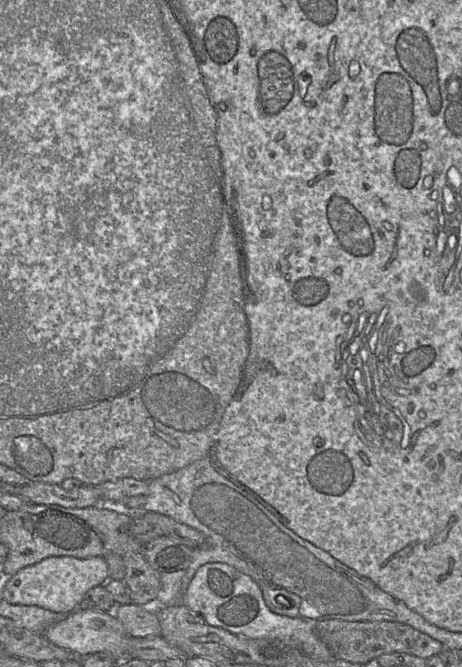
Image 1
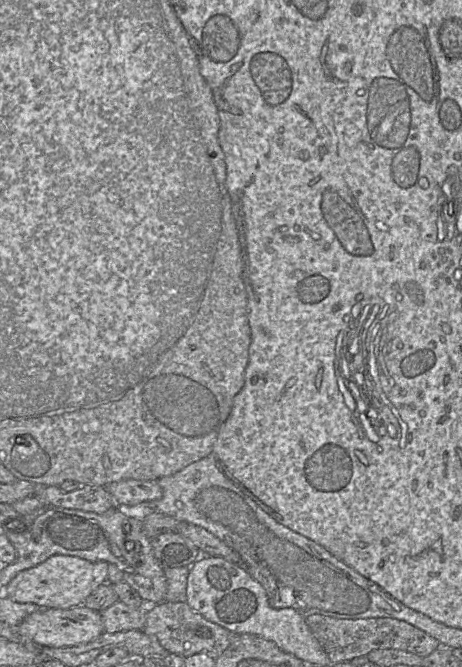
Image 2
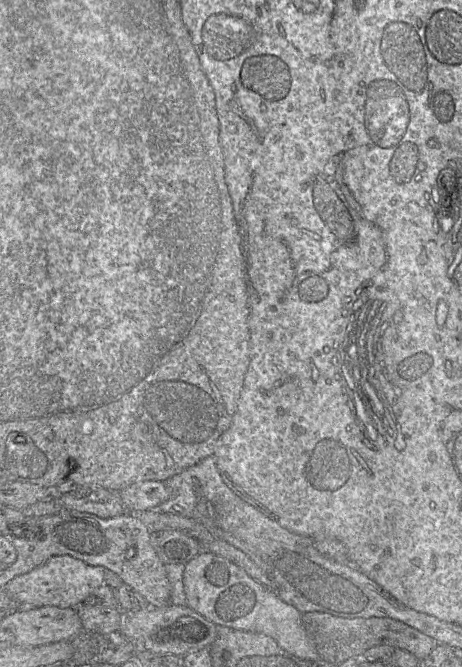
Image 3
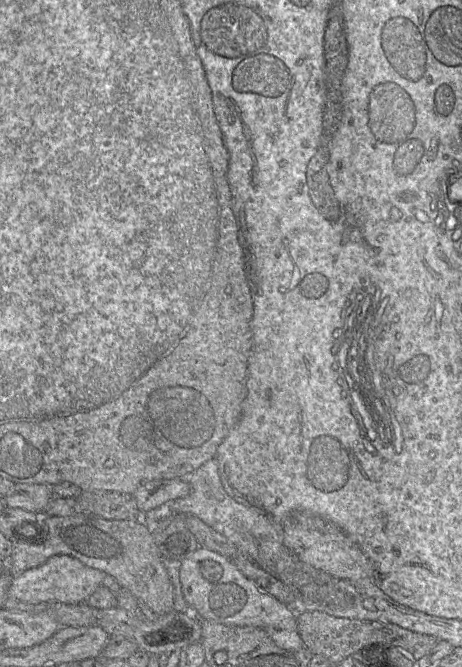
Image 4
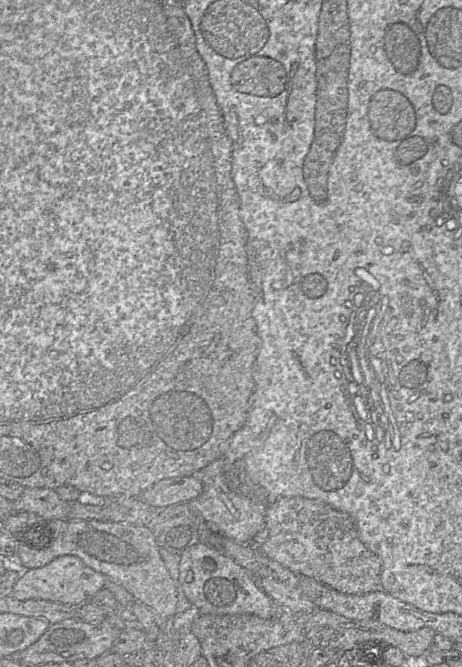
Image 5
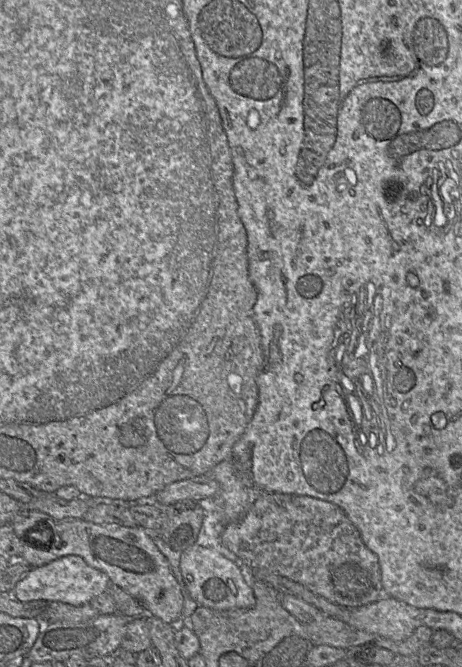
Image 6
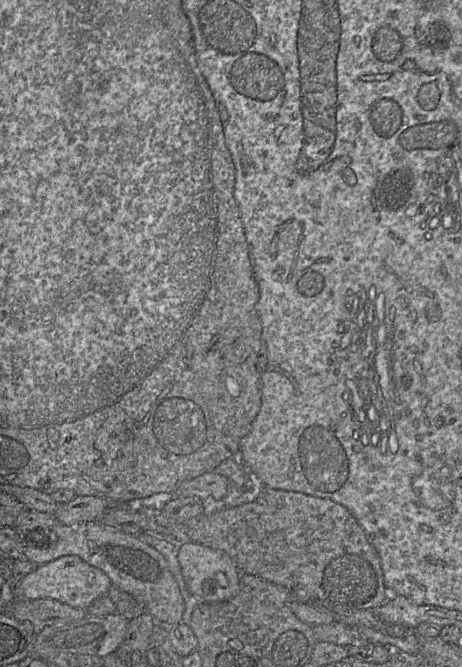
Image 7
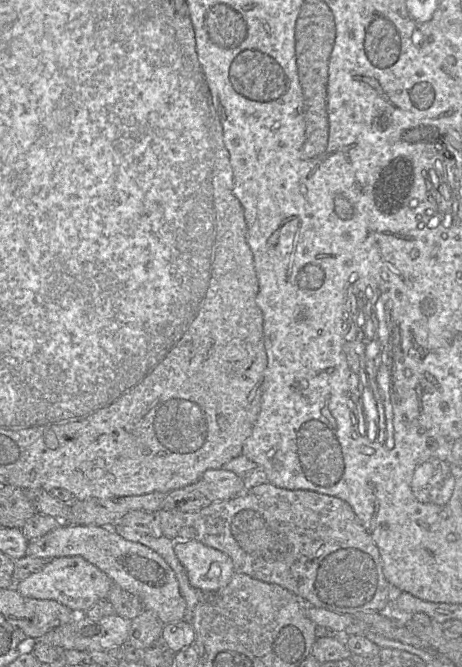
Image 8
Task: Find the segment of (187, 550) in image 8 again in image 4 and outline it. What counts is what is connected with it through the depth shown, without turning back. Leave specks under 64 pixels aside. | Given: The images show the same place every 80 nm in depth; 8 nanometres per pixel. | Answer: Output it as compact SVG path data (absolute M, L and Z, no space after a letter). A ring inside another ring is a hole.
M198 547L181 560L180 581L189 609L193 610L199 619L225 625L260 628L285 650L298 650L304 647L298 632L296 613L261 590L224 555Z

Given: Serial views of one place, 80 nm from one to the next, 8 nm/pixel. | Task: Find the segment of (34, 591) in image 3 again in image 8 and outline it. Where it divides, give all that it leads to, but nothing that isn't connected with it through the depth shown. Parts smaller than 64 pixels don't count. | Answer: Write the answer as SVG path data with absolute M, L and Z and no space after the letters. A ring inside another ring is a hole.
M63 556L47 561L42 569L16 581L13 587L23 596L55 600L81 615L98 600L107 599L112 584L104 572L82 556Z

